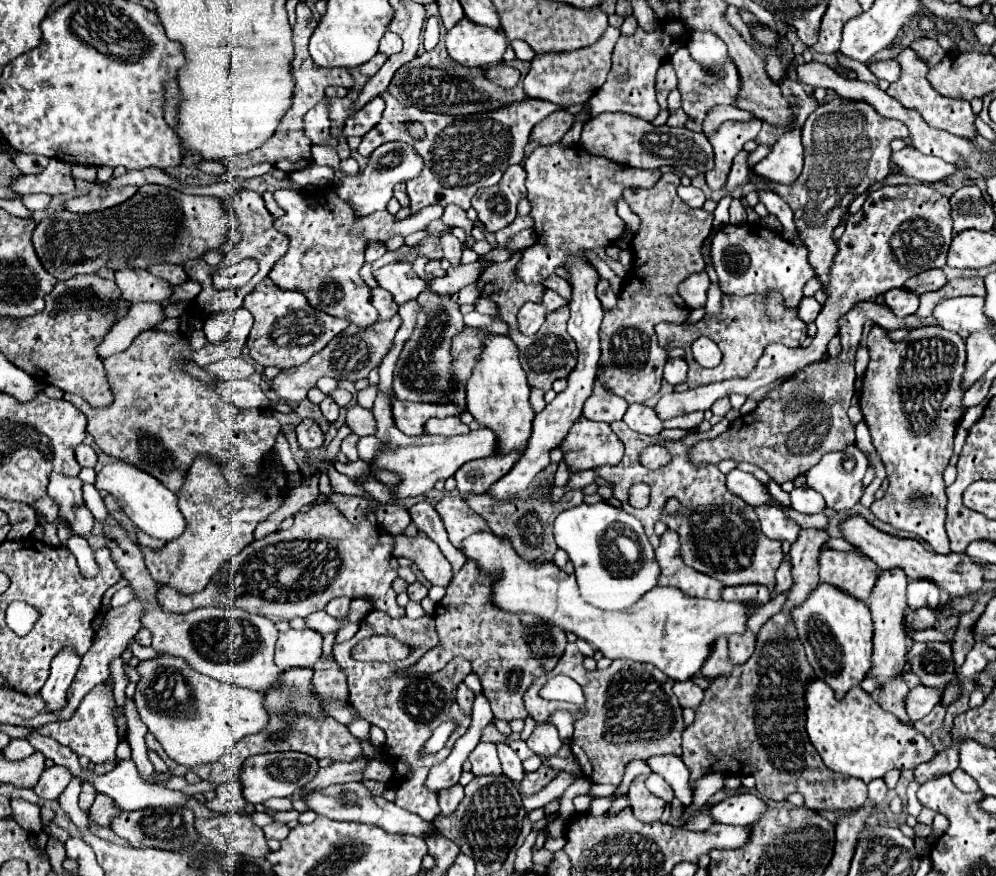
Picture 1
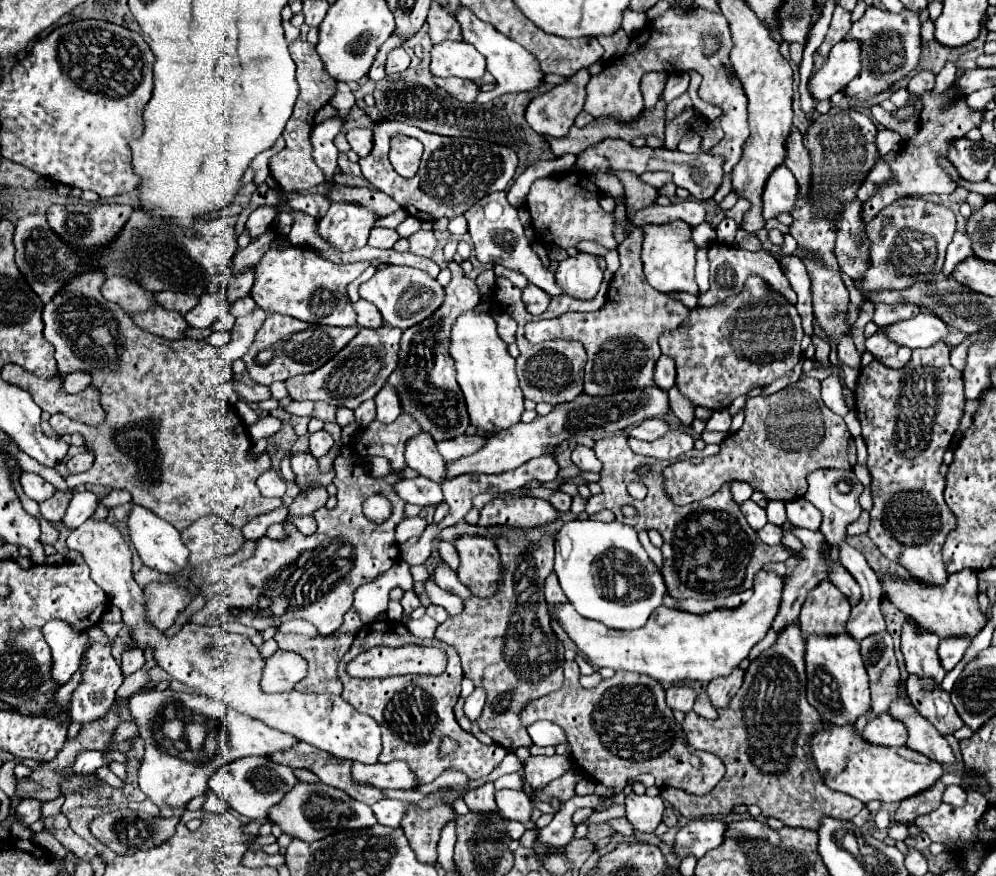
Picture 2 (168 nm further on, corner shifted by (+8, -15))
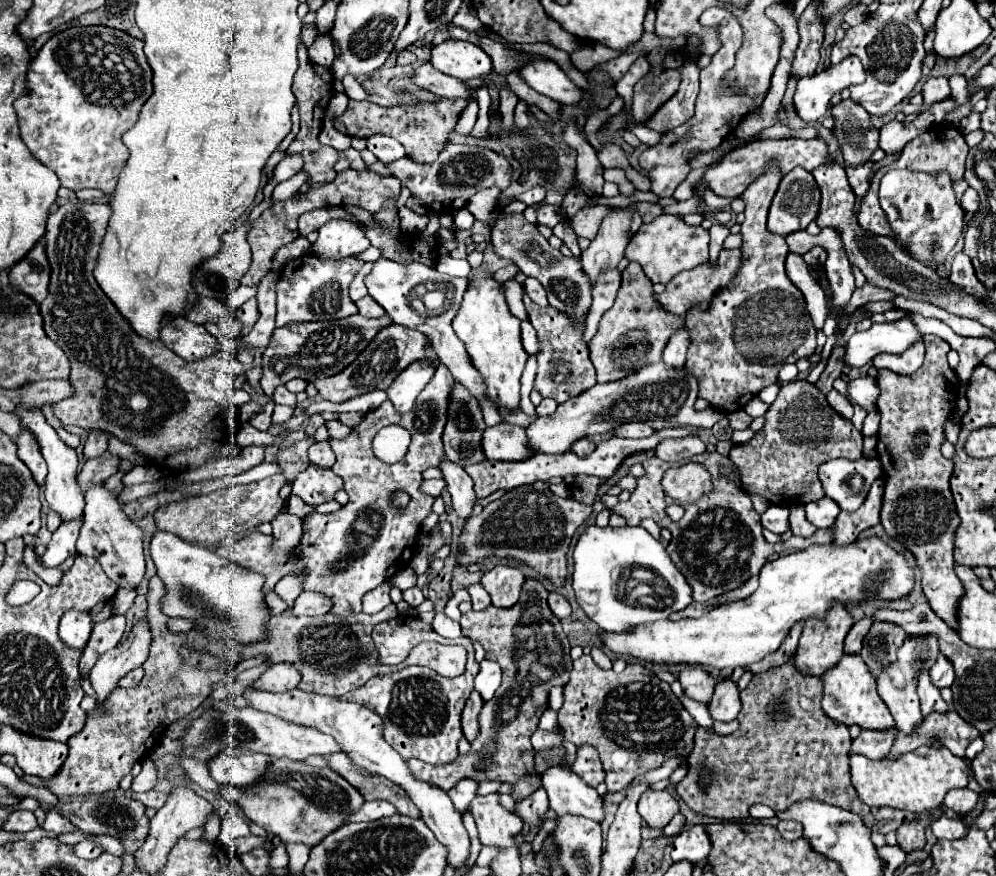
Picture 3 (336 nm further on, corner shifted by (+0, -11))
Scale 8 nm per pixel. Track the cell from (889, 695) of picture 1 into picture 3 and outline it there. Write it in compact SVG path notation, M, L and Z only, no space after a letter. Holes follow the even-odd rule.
M874 621L870 631L864 637L864 647L862 647L862 659L868 665L870 673L876 677L892 659L896 659L896 651L900 643L906 639L906 633L902 627L896 627L894 623L884 623L884 621Z

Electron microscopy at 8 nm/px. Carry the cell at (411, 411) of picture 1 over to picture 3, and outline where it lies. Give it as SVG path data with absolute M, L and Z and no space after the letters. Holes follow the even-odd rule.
M444 459L444 463L440 463L440 469L444 473L446 487L452 495L452 507L454 507L456 515L460 519L468 519L472 515L474 501L476 501L476 493L472 489L470 475L460 465L456 465L448 459Z

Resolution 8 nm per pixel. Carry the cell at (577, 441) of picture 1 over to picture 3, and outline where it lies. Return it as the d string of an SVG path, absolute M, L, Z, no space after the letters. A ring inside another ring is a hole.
M578 439L574 445L572 445L572 451L576 453L576 455L580 455L580 457L584 457L584 455L590 455L592 451L594 451L594 443L590 441L590 439Z

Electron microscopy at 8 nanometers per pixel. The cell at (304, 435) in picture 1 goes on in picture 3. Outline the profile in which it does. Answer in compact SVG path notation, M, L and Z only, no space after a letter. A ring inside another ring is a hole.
M308 467L308 471L300 473L298 479L292 483L292 493L312 507L332 501L334 493L340 489L340 477L336 477L330 469L320 471L320 467Z

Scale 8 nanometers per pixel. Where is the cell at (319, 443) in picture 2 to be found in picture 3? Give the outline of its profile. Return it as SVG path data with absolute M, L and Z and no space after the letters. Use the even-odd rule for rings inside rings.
M322 441L322 443L312 443L312 447L308 449L308 461L316 467L322 467L322 469L330 469L332 463L334 463L334 453L332 449L328 447L328 441Z

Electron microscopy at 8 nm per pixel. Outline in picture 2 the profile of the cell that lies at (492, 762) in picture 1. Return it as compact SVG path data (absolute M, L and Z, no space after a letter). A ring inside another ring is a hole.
M488 781L488 783L484 783L484 785L476 787L476 789L466 791L464 801L466 801L466 805L472 811L494 811L496 809L496 803L494 803L494 783Z

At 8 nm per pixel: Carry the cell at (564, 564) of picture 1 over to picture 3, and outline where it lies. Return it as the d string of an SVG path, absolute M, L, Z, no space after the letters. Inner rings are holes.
M550 593L550 595L548 595L548 607L550 607L550 611L552 611L558 619L568 617L570 611L572 611L570 603L568 603L560 593Z

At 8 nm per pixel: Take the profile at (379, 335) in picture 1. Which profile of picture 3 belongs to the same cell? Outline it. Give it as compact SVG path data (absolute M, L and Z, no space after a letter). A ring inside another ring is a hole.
M396 323L390 327L384 327L384 331L380 331L380 335L364 349L364 353L360 353L360 359L356 359L340 375L336 375L332 379L316 379L316 389L324 399L328 399L332 403L348 401L348 399L368 393L372 389L388 389L390 383L412 361L426 357L426 343L428 343L428 339L424 335L420 335L418 331L412 331L408 327L400 327Z

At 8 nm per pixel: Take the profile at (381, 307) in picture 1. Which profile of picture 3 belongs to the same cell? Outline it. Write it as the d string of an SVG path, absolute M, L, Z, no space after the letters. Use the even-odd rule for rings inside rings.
M370 295L356 301L356 307L358 307L360 315L364 315L364 317L382 317L384 315L384 309Z

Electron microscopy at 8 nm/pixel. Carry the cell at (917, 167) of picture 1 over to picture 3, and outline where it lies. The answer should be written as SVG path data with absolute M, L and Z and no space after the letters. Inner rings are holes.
M864 163L860 167L846 167L846 177L848 177L848 183L854 191L856 197L864 197L870 183L868 183L868 173L872 169L872 163Z

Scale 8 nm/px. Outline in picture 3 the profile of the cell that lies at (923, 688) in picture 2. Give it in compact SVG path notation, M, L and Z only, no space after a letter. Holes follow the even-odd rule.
M950 711L948 715L930 713L916 733L906 735L898 731L898 737L888 753L888 759L898 759L900 755L914 751L920 745L930 745L932 739L940 739L940 745L950 749L954 755L966 757L966 747L976 737L980 737L980 733L970 723L960 719L956 711Z

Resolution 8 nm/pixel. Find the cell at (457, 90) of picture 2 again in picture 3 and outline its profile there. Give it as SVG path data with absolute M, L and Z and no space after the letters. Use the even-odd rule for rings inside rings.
M424 63L418 69L414 69L410 77L418 87L422 87L438 97L464 97L464 95L468 95L468 87L464 87L464 81L446 77L444 73L436 71L430 63Z

